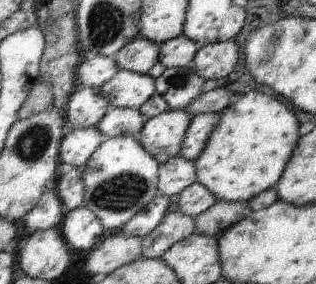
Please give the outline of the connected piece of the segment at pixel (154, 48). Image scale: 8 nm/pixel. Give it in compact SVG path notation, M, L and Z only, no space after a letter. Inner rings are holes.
M138 37L132 39L111 57L116 61L119 69L146 75L146 72L159 61L159 56L158 43Z

